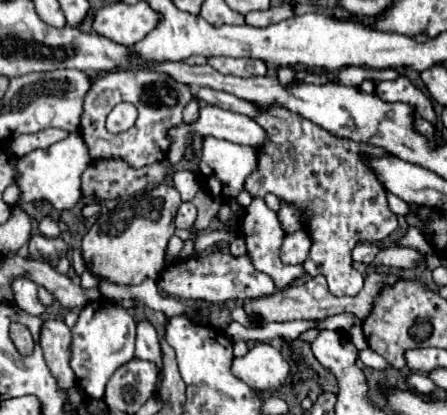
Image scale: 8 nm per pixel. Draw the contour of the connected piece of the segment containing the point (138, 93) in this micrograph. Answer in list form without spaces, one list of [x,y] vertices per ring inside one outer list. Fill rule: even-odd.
[[[128,69],[128,71],[116,71],[108,73],[100,79],[96,79],[90,87],[90,91],[84,97],[84,111],[80,117],[80,129],[90,159],[116,159],[124,161],[134,169],[140,169],[144,165],[152,165],[154,161],[162,161],[170,149],[170,137],[168,129],[182,123],[182,111],[184,107],[194,99],[188,85],[178,83],[170,75],[158,73],[154,69]],[[118,103],[132,103],[138,109],[138,119],[134,127],[130,127],[124,133],[110,135],[104,127],[106,115],[112,111]]]

